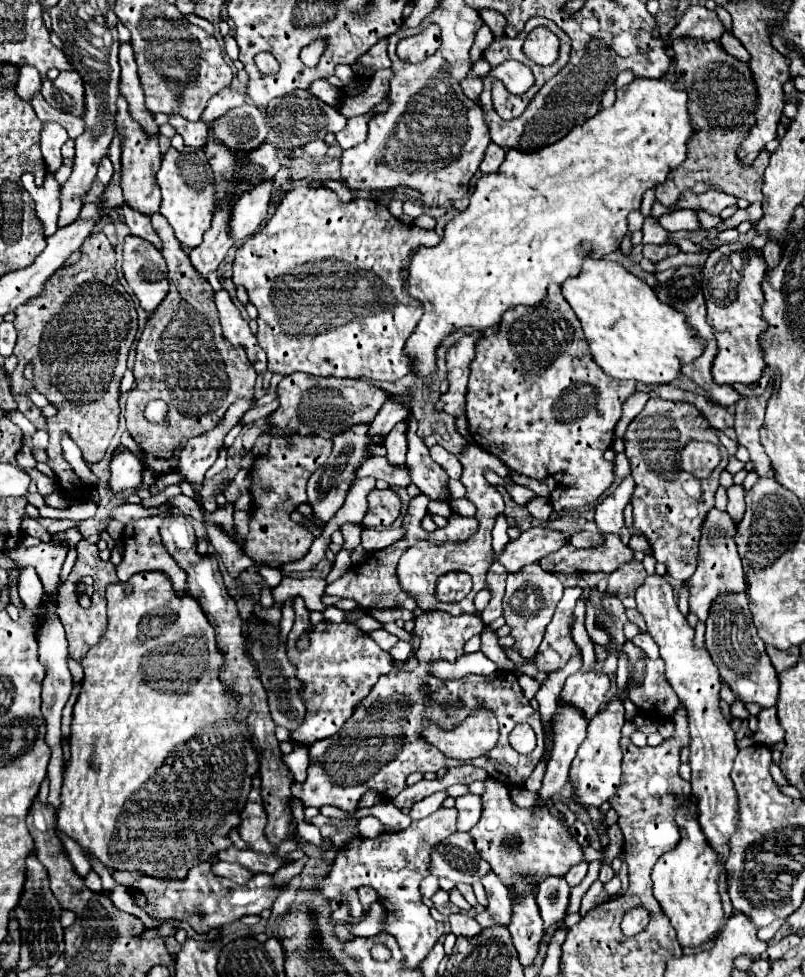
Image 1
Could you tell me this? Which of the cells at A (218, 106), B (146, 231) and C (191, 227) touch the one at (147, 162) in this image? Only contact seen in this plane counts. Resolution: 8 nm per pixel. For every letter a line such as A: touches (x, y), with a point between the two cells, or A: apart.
A: apart
B: touches (136, 211)
C: touches (157, 184)

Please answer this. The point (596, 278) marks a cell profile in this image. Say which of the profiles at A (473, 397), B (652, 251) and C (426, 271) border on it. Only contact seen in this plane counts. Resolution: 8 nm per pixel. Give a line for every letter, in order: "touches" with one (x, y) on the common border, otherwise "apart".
A: touches (588, 342)
B: apart
C: touches (581, 267)

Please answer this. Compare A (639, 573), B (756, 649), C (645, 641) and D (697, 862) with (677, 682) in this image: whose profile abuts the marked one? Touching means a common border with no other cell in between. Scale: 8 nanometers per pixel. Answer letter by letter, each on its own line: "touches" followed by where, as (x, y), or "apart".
A: touches (640, 586)
B: touches (714, 663)
C: touches (654, 641)
D: touches (704, 832)

